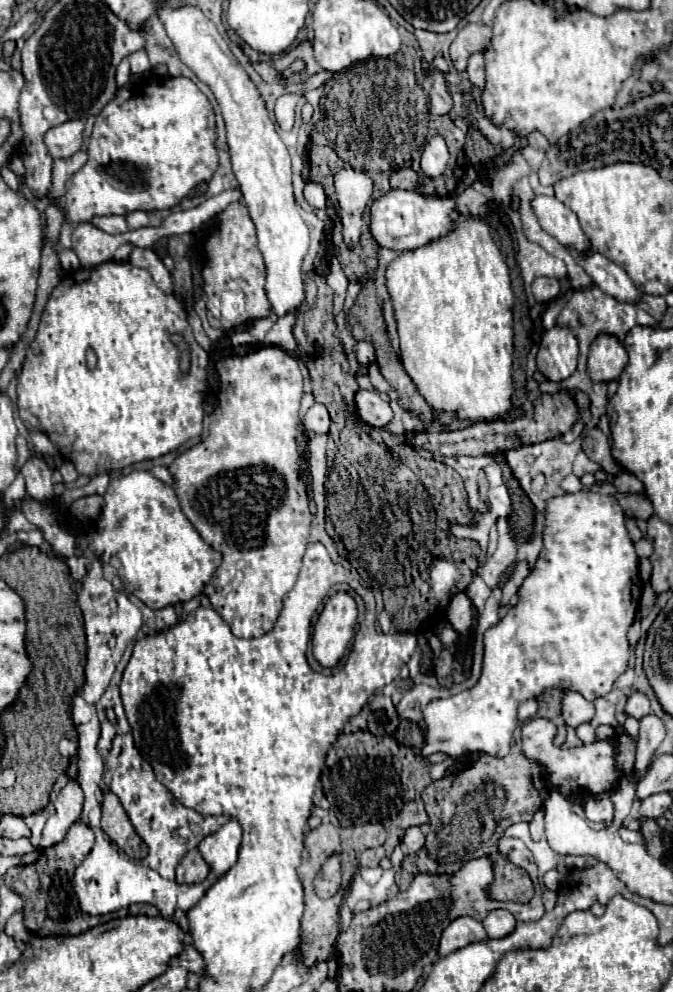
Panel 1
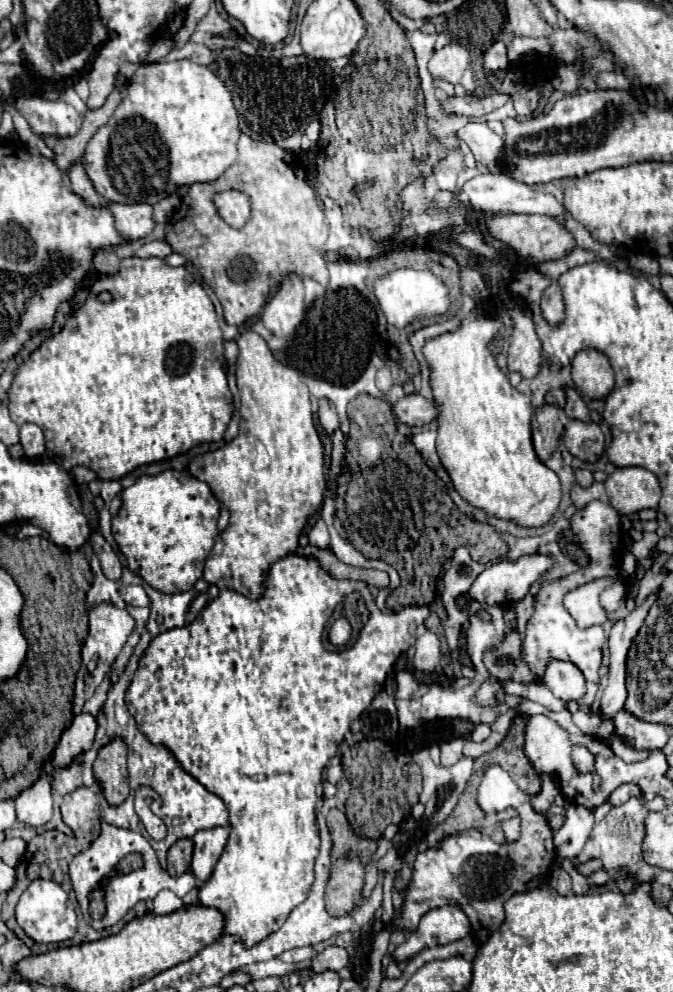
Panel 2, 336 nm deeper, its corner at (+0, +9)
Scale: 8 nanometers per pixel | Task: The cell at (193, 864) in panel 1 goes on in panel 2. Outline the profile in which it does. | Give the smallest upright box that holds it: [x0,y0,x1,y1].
[168,839,192,877]

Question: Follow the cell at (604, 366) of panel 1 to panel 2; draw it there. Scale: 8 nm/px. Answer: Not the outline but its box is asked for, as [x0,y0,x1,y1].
[572,349,614,399]

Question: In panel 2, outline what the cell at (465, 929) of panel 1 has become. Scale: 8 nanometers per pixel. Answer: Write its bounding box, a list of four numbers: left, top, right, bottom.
[392,905,470,963]

